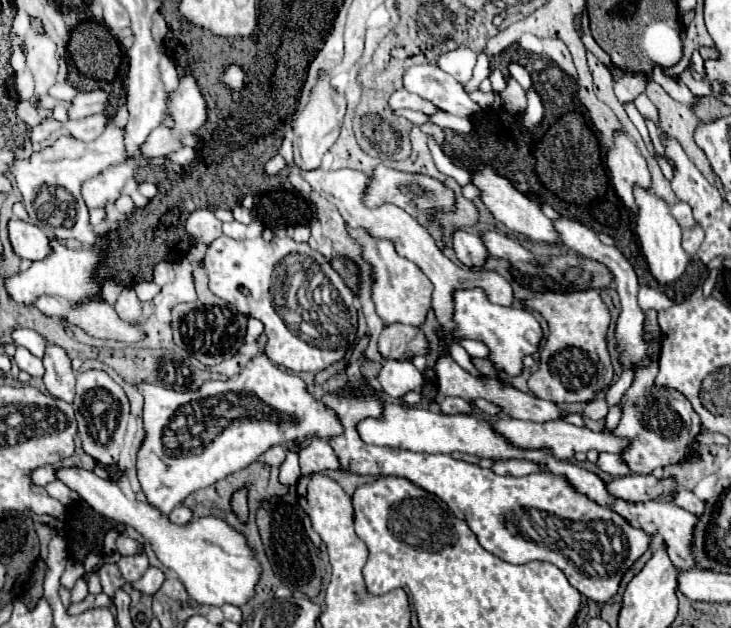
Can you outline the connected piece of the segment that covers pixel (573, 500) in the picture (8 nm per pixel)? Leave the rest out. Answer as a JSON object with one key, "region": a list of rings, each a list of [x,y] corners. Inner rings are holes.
{"region":[[[363,376],[359,380],[349,380],[341,392],[319,398],[325,406],[335,410],[343,426],[343,434],[329,438],[329,444],[339,458],[341,472],[375,478],[407,478],[425,492],[439,496],[457,518],[465,520],[487,552],[511,564],[525,564],[533,560],[551,562],[563,570],[573,588],[595,602],[607,602],[611,596],[615,596],[625,570],[647,550],[651,538],[643,530],[631,528],[619,514],[613,514],[583,494],[577,494],[569,482],[565,482],[565,478],[557,478],[547,472],[527,474],[521,478],[497,476],[491,470],[479,468],[477,464],[455,460],[449,454],[421,454],[401,448],[365,444],[357,432],[357,422],[365,418],[381,420],[383,400],[379,398],[377,390],[363,392],[361,388],[367,388],[367,380]],[[529,508],[537,508],[539,512],[537,544],[509,544],[513,536],[519,536],[519,522]],[[577,522],[593,522],[593,538],[581,538],[581,534],[575,532]],[[603,528],[609,530],[609,540],[603,538]]]}

